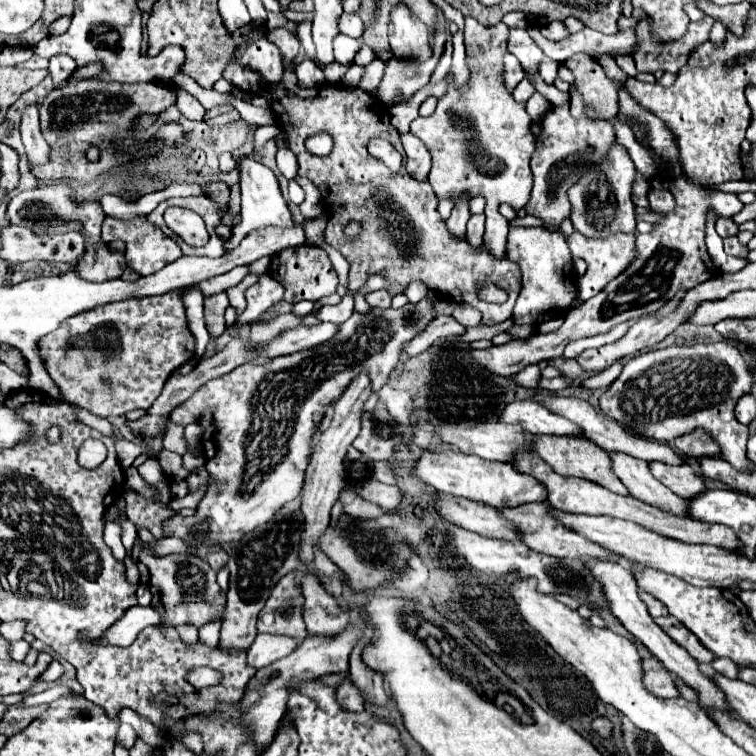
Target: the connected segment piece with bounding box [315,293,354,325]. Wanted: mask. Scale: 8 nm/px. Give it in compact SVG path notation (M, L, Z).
M353 293L346 294L341 299L339 305L331 305L331 307L323 307L315 317L321 321L329 321L335 325L341 325L343 321L347 321L354 311Z

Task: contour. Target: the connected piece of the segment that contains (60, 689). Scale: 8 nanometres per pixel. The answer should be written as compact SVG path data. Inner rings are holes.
M55 685L54 687L45 690L39 694L26 696L17 705L22 707L36 706L40 704L49 704L57 700L61 696L69 695L71 692L64 685Z

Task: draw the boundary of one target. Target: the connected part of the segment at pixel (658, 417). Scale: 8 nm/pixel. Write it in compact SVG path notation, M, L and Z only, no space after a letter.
M721 341L721 343L695 343L695 345L681 345L681 347L665 347L657 351L643 353L639 357L629 359L623 367L623 373L611 387L601 395L599 407L601 411L625 425L627 429L643 435L647 439L659 443L673 443L683 433L691 433L693 429L705 429L713 435L713 439L721 445L721 457L729 461L737 469L753 467L753 463L745 455L745 445L749 439L749 429L735 419L735 403L741 395L749 393L751 385L755 383L755 375L747 369L737 347Z

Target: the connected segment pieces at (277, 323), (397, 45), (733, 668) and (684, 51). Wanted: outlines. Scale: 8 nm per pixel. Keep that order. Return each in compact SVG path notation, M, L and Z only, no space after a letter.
M281 315L281 317L275 317L267 323L253 323L251 325L251 341L257 341L257 343L265 343L265 341L271 341L273 337L277 337L281 331L285 329L291 329L291 327L299 327L303 321L303 317L297 317L297 315Z
M397 3L391 9L389 43L393 53L409 63L429 55L429 31L415 15L411 15L411 9L405 3Z
M715 659L711 665L713 665L713 669L717 673L721 673L721 675L725 675L729 679L737 677L737 665L731 659Z
M711 17L689 23L687 33L671 43L661 43L651 35L651 23L637 23L637 53L633 55L638 72L655 73L657 69L677 73L689 59L691 51L709 39L713 27Z

